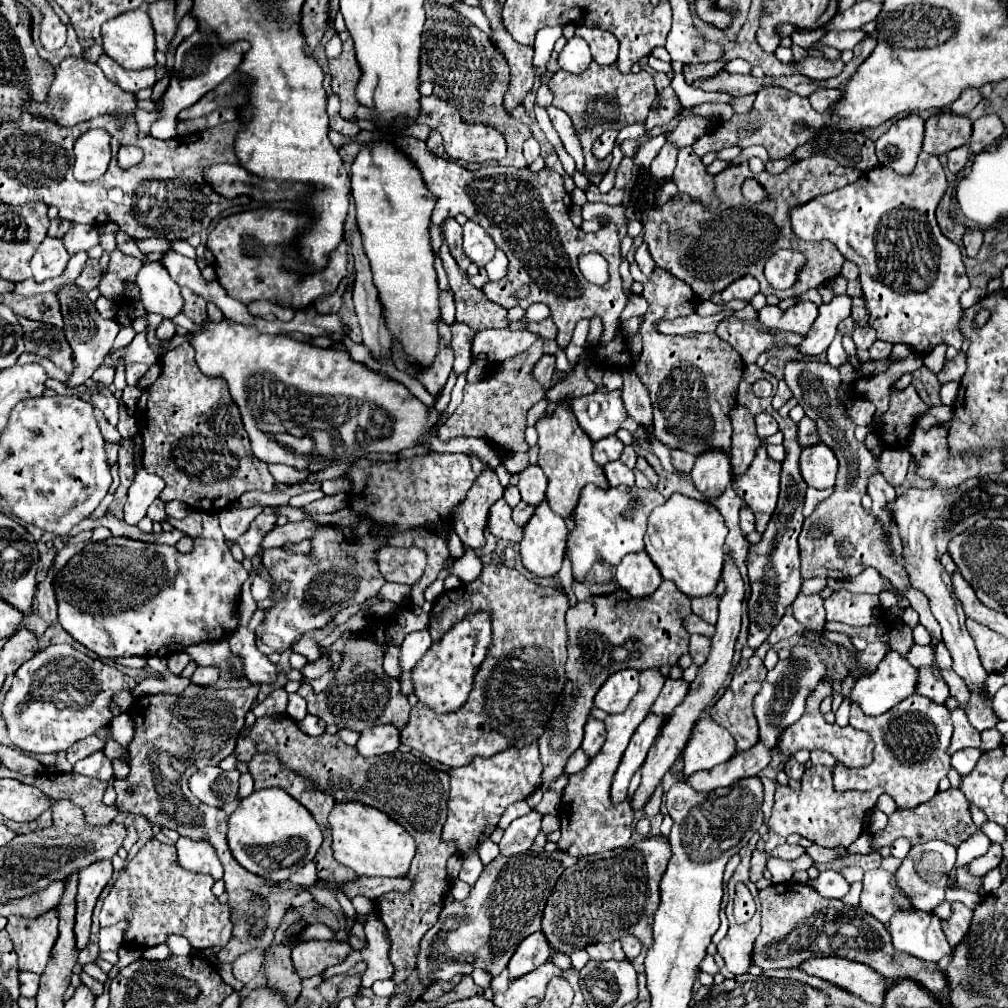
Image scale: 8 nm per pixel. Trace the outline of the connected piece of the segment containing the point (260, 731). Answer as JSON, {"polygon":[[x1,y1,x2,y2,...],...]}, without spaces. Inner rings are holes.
{"polygon":[[264,716,258,718,254,726,240,732,234,750,236,760,248,764,254,754,268,752,276,754,286,770,312,780,322,792,334,796,336,802,360,802,378,808,414,836,418,850,412,860,408,878,416,880,416,888,412,888,412,892,406,896,396,896,396,892,390,892,388,896,380,896,380,900,374,902,376,912,386,924,392,940,390,960,396,966,394,984,400,984,416,968,418,944,422,936,436,924,442,910,440,898,450,890,450,882,446,878,446,860,457,852,457,848,454,842,444,842,440,838,442,824,446,822,446,800,450,788,448,772,432,768,412,752,396,750,392,754,364,758,356,752,354,746,344,744,336,734,304,734,290,716],[396,954,400,954,400,964,396,964]]}

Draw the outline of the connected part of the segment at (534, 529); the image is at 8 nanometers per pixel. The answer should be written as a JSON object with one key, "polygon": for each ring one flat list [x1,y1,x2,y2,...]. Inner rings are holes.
{"polygon":[[542,500,524,526,524,536,520,540,522,564,538,576,556,576,564,560,566,536,568,528,564,520]]}

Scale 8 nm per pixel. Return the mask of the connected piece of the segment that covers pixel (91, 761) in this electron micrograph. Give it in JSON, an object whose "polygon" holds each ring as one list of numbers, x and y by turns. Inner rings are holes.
{"polygon":[[96,752,96,754,76,762,74,772,84,774,84,776,92,776,92,778,102,780,102,782,108,782,114,776,112,774,112,762,104,756,104,752]]}

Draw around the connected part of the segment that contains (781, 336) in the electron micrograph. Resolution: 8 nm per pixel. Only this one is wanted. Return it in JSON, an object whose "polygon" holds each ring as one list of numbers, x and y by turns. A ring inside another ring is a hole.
{"polygon":[[722,320,718,324,716,334,730,342,742,356,742,360,746,364,754,364,756,358,760,356,760,352,766,352,770,346,784,346,784,344,800,344,804,340,804,334,796,334,796,332,766,332,760,330,756,324,748,324,748,322,740,322,740,320]]}

